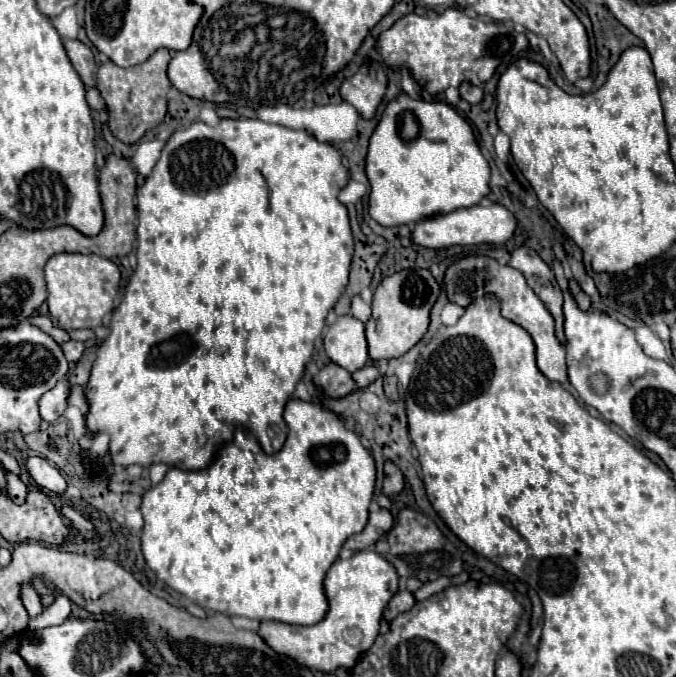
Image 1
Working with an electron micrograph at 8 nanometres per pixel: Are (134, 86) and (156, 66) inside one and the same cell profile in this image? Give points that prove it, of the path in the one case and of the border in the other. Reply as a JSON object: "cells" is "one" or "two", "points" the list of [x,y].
{"cells":"one","points":[[149,81]]}

